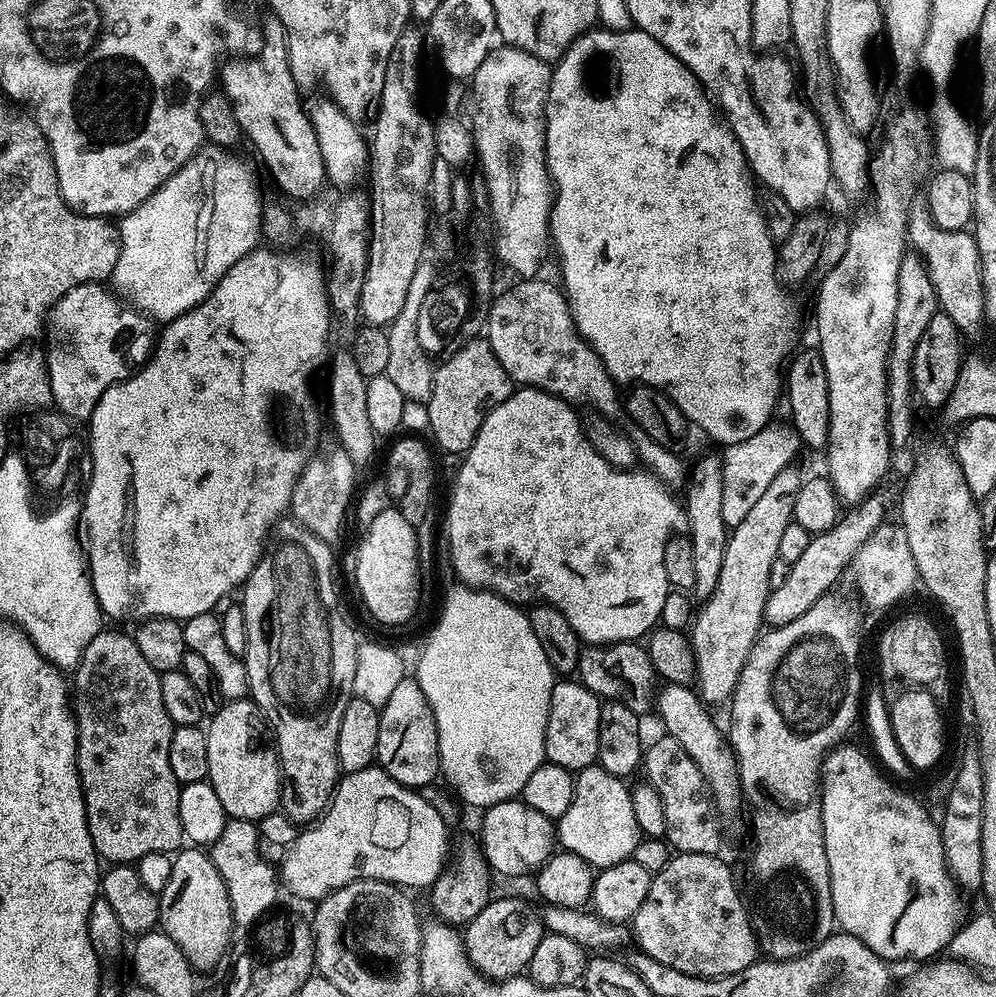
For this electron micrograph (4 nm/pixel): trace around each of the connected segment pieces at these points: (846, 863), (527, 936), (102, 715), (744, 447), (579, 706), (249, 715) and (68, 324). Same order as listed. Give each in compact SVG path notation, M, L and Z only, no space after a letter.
M837 746L829 752L824 759L822 769L822 795L820 805L822 806L822 822L824 823L824 841L826 842L826 858L830 866L830 890L832 891L832 901L834 902L834 914L837 925L843 931L856 936L863 944L870 946L874 954L878 954L881 960L893 962L892 960L920 960L916 962L928 962L939 957L947 949L948 943L958 934L958 930L964 924L966 913L964 913L964 900L961 889L956 883L955 877L948 870L948 863L944 857L944 847L940 837L939 827L930 820L921 801L910 793L903 792L877 765L873 757L867 751L859 752L856 748L844 748Z
M516 896L493 898L463 929L464 949L472 965L491 980L509 980L525 971L534 949L546 935L543 915Z
M100 631L90 646L86 646L74 675L76 765L86 806L86 822L97 857L104 862L109 860L107 863L112 866L132 866L146 854L175 853L186 839L178 812L182 786L174 778L174 770L170 770L170 738L174 725L199 725L205 719L205 701L184 672L177 670L163 675L157 672L146 662L135 639L124 632Z
M772 420L754 437L729 444L723 449L724 454L720 456L723 470L722 518L728 527L736 527L746 518L747 511L762 498L763 491L770 486L775 474L795 461L793 458L801 446L797 430L791 423Z
M572 678L561 679L552 687L544 743L544 758L547 763L562 766L573 774L597 763L601 703L600 697L595 696L585 684Z
M251 698L229 700L221 703L213 712L216 713L212 721L210 716L206 724L206 750L210 753L207 782L212 784L215 794L218 794L228 818L259 822L263 816L281 807L280 762L275 747L270 743L266 721L260 707Z
M103 283L74 286L52 307L46 321L46 359L52 398L55 407L60 407L59 415L72 422L91 421L94 406L98 406L108 387L128 379L130 369L124 361L124 351L132 340L147 349L153 339L149 321L104 287Z

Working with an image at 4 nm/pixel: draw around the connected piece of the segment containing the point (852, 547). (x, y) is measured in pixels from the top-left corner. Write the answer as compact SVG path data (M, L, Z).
M872 495L867 500L851 507L848 513L841 515L831 528L813 535L810 546L796 563L789 565L788 576L782 585L773 588L769 593L767 605L764 608L765 623L771 627L780 627L786 622L792 622L801 617L820 598L827 595L837 582L842 572L855 561L860 547L885 523L884 504Z

